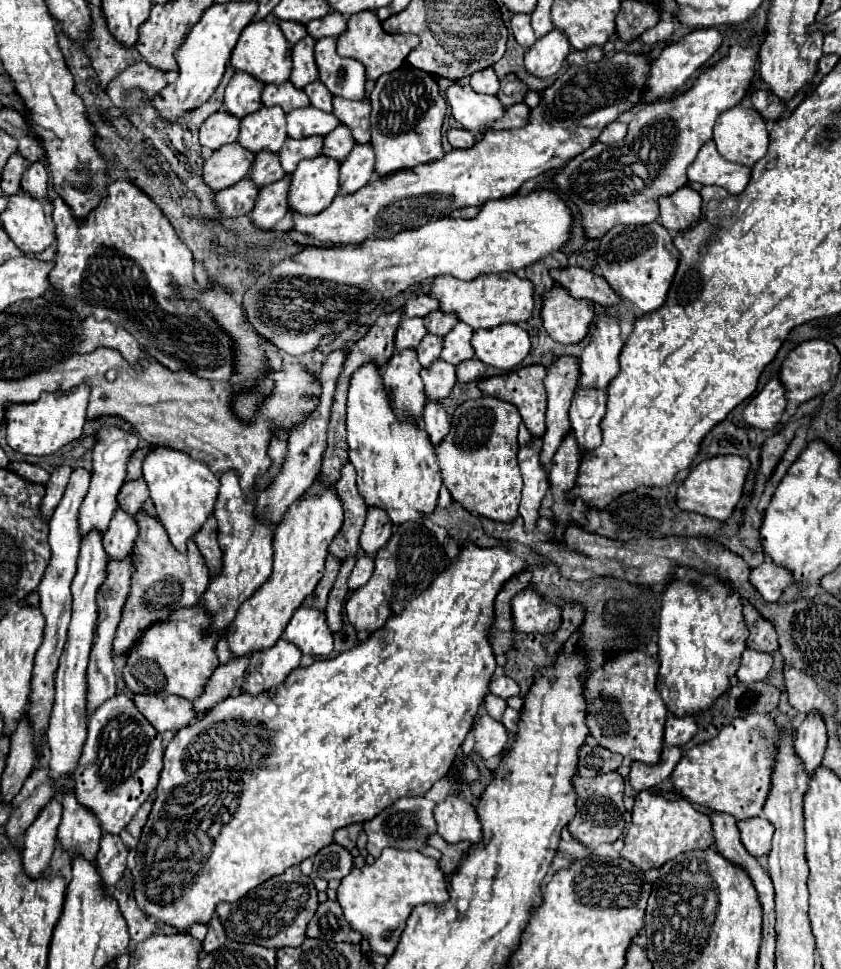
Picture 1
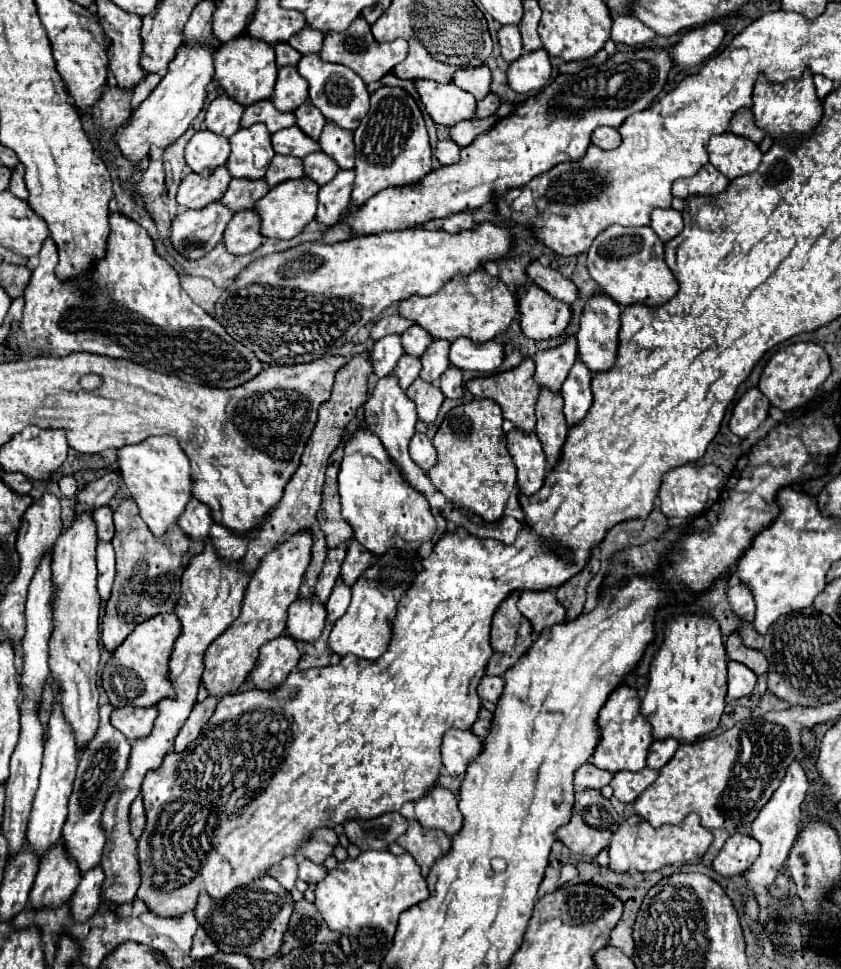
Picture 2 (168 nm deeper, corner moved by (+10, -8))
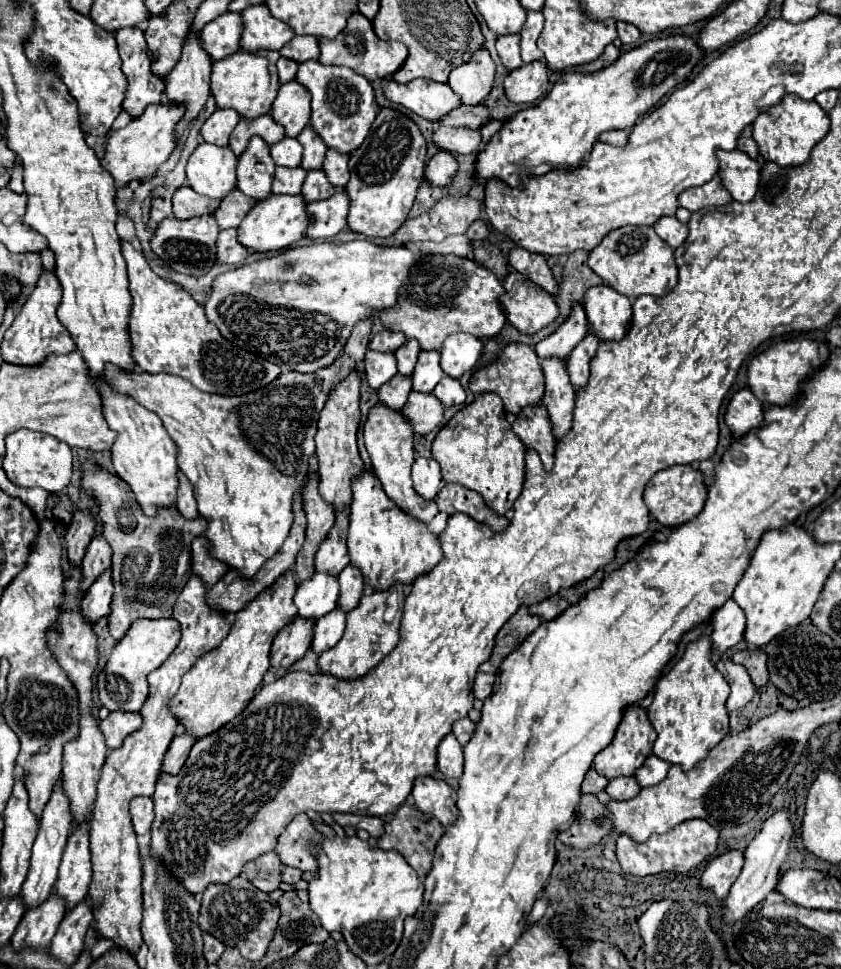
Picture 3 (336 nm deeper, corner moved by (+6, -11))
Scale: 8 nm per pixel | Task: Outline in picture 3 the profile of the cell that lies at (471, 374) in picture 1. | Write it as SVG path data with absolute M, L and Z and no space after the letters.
M444 377L432 391L432 395L436 395L436 399L444 405L444 407L452 407L452 405L462 405L466 399L466 393L460 385L458 379L450 379Z

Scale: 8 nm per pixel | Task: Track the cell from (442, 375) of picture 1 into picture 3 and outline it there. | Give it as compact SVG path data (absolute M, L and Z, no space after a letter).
M412 391L406 405L402 407L402 415L412 425L414 433L428 435L442 423L444 407L432 393Z

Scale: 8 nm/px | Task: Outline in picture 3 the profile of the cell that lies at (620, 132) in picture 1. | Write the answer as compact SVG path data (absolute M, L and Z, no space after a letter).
M604 131L600 135L600 141L608 143L608 145L614 145L614 147L624 147L628 143L628 131Z

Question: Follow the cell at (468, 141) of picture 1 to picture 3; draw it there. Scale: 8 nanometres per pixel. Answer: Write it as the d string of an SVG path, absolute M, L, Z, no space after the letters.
M438 151L426 165L424 181L434 187L446 187L456 175L456 171L458 171L458 163L454 155L448 155L448 151Z

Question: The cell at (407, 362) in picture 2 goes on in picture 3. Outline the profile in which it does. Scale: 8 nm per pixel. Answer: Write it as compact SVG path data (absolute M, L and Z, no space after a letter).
M394 375L390 379L390 383L384 383L378 389L378 399L380 403L384 403L390 409L400 411L408 399L408 393L412 389L412 379L410 377L402 377L402 375Z

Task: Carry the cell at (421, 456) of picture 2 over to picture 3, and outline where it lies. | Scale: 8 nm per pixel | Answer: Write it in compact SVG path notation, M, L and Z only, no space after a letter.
M416 457L414 465L412 465L412 483L414 483L414 491L432 501L436 499L440 487L442 487L442 475L440 475L440 465L434 459L424 459L424 457Z

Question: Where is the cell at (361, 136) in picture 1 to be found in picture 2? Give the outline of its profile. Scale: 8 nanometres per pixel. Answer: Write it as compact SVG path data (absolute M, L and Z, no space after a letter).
M326 124L320 136L320 146L326 154L330 154L340 168L354 168L356 148L352 140L352 132L342 132L342 128L334 128L334 124Z

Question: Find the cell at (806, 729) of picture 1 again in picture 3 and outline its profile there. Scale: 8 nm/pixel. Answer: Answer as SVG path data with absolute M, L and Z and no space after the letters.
M776 811L772 817L768 817L764 821L762 831L750 841L748 849L744 851L744 867L742 867L740 877L734 881L728 897L722 903L722 911L724 911L722 921L724 923L732 925L740 917L744 917L750 909L754 909L758 903L762 903L770 891L774 891L774 885L780 875L780 867L790 853L792 833L794 833L794 829L788 819L788 811Z

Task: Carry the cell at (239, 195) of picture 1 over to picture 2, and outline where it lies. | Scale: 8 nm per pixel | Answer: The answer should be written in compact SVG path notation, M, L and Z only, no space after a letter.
M222 202L208 204L202 210L182 210L172 222L170 242L186 258L202 258L222 240L232 216L234 212Z

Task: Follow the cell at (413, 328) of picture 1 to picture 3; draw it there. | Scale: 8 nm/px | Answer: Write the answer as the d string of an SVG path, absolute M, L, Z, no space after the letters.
M368 349L364 357L364 373L372 389L382 387L386 381L390 381L396 375L394 353L378 353Z

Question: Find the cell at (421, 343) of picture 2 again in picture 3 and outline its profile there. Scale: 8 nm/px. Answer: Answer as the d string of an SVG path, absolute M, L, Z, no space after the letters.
M410 339L400 349L396 349L394 355L396 355L396 363L398 363L398 373L400 375L404 375L404 377L412 375L416 359L418 359L418 353L420 353L420 345L418 345L416 339Z

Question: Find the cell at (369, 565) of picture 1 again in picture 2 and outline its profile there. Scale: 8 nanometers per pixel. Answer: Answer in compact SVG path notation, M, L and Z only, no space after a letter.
M338 580L338 584L336 584L334 590L332 590L330 600L326 602L328 620L330 620L330 622L336 622L336 620L346 612L350 600L352 600L352 586L348 586L346 582Z

